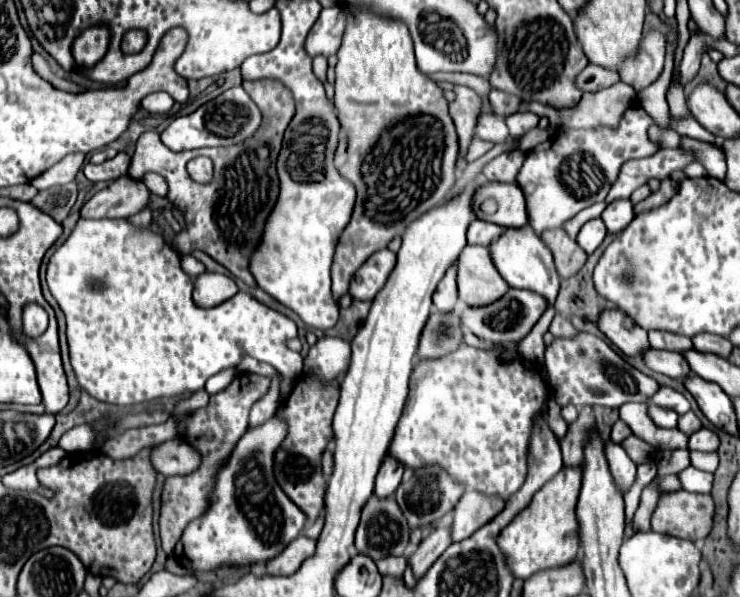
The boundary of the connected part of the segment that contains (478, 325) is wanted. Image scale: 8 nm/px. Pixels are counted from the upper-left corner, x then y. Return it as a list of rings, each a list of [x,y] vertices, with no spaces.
[[[509,289],[505,297],[499,301],[485,305],[485,307],[465,307],[461,313],[461,321],[465,327],[469,327],[477,337],[491,341],[491,343],[519,343],[539,321],[543,311],[547,309],[547,301],[527,289]]]

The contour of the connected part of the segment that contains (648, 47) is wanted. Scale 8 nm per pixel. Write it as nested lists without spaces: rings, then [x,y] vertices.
[[[651,31],[641,39],[641,47],[635,59],[625,61],[619,69],[621,81],[631,85],[637,93],[655,83],[663,71],[665,39],[659,31]]]

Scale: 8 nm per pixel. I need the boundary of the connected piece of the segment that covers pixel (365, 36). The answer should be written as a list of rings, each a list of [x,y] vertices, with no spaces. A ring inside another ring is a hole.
[[[351,7],[343,11],[347,15],[347,29],[343,45],[337,53],[339,63],[335,67],[335,109],[341,127],[347,131],[347,161],[339,169],[339,173],[355,185],[357,201],[351,221],[343,229],[335,249],[331,267],[335,299],[349,291],[353,273],[367,261],[369,255],[385,249],[393,237],[401,235],[401,231],[405,231],[417,217],[445,199],[445,195],[455,185],[457,161],[457,137],[453,131],[453,121],[449,119],[447,101],[443,97],[443,91],[417,69],[407,27],[401,21],[377,17],[367,9]],[[421,115],[429,115],[437,123],[405,123],[405,119]]]

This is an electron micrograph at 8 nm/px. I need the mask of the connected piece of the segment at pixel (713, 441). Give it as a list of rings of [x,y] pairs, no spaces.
[[[701,427],[689,437],[689,449],[699,449],[699,451],[717,451],[719,447],[719,435],[711,429]]]

